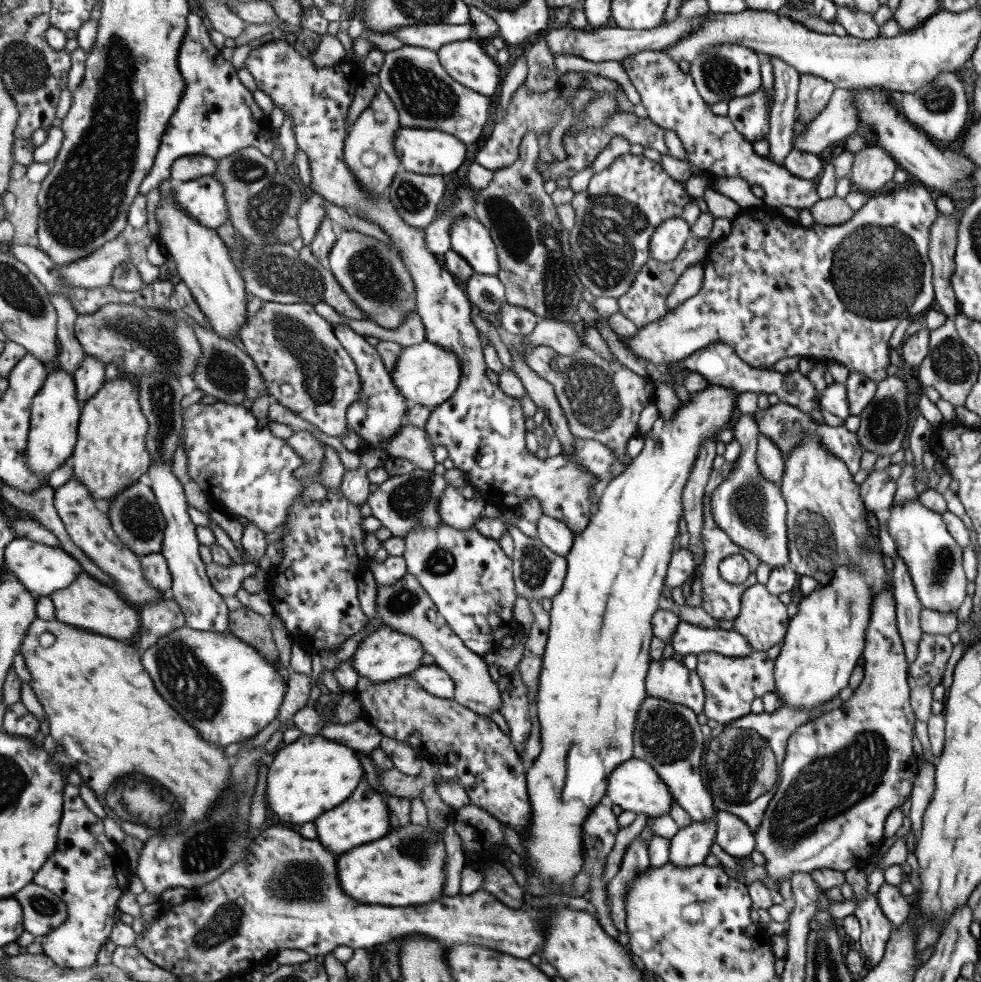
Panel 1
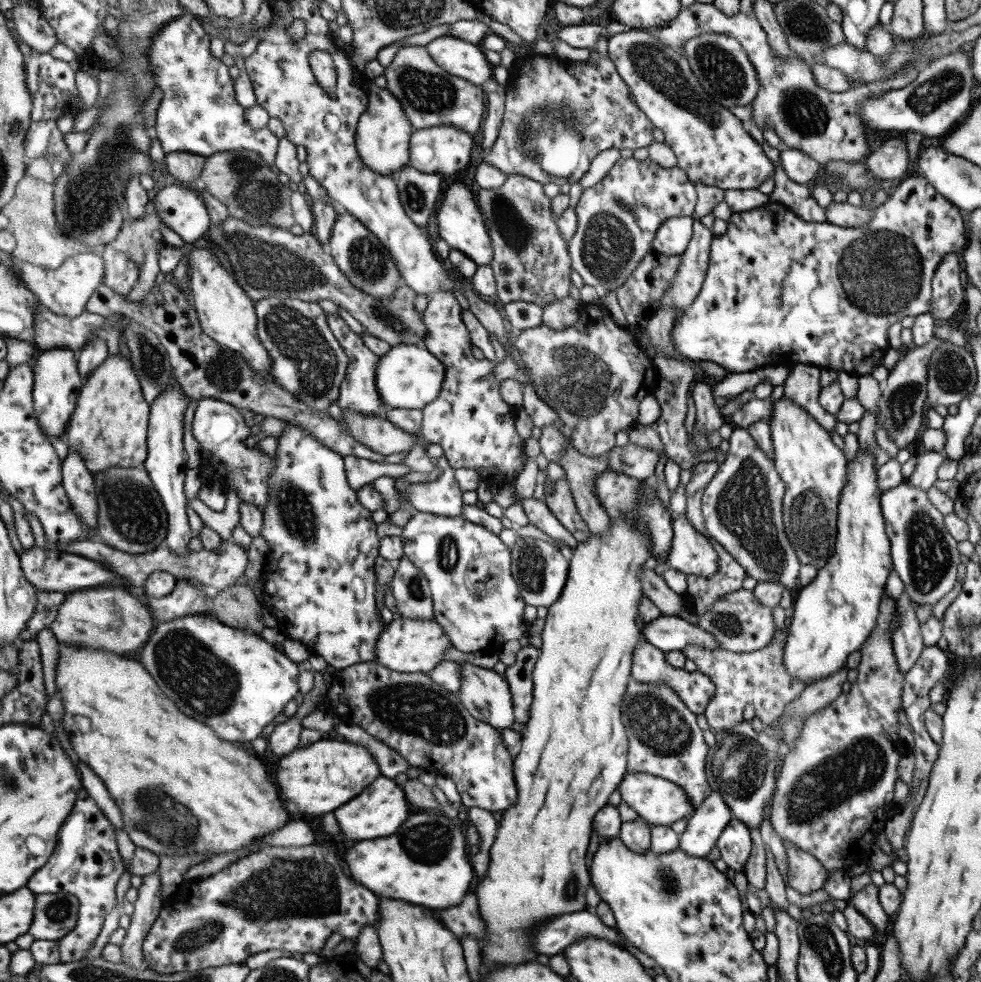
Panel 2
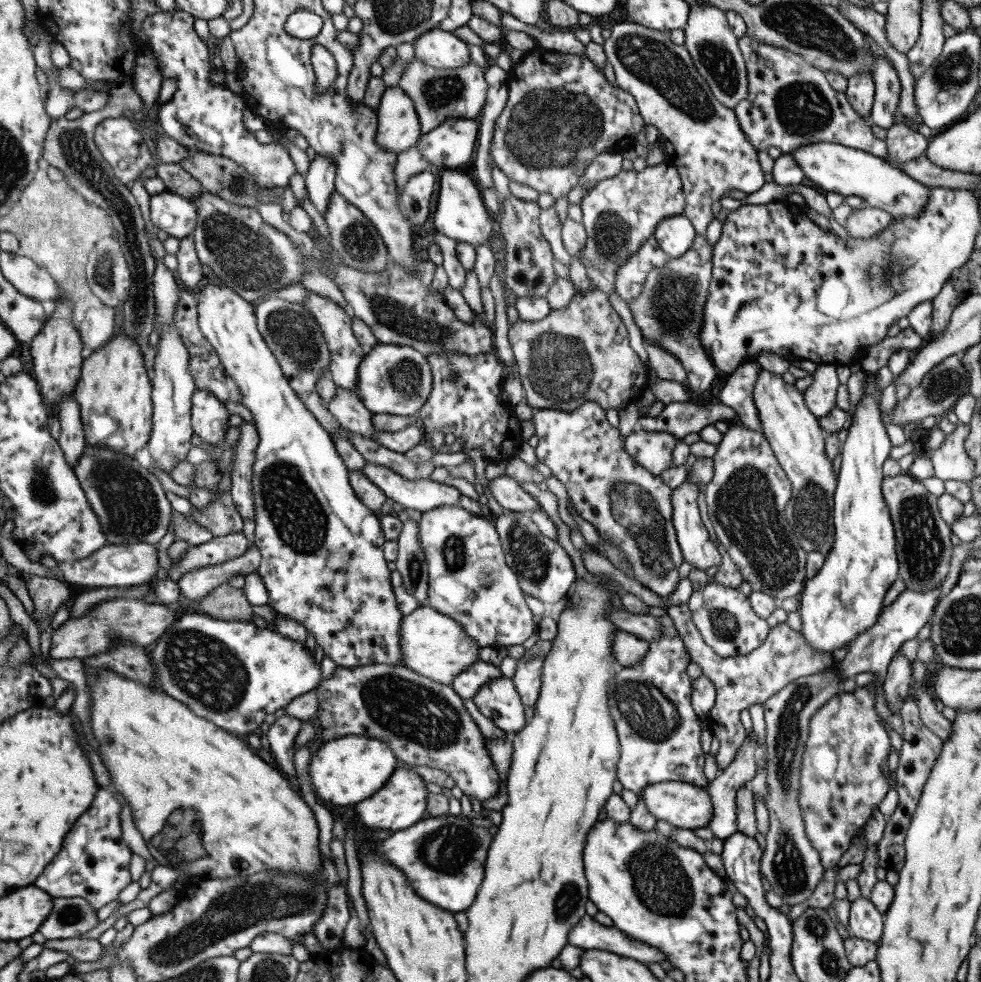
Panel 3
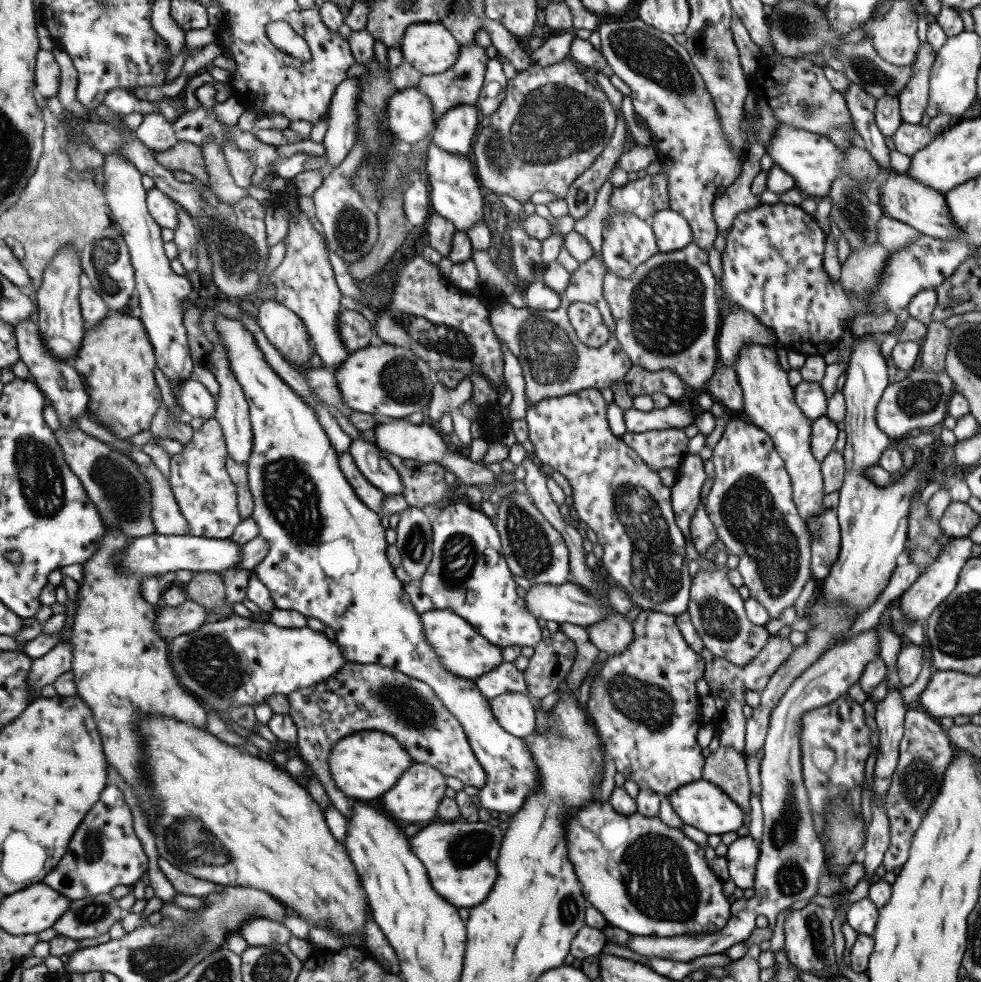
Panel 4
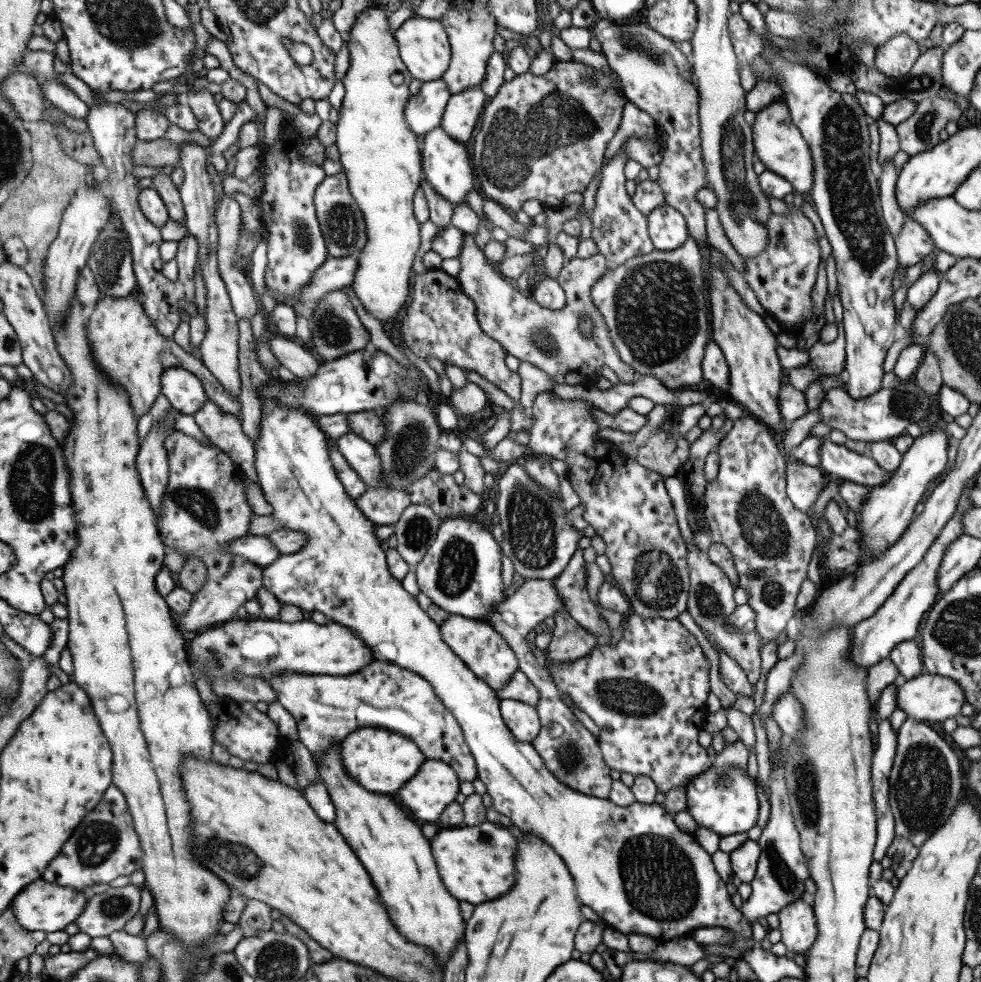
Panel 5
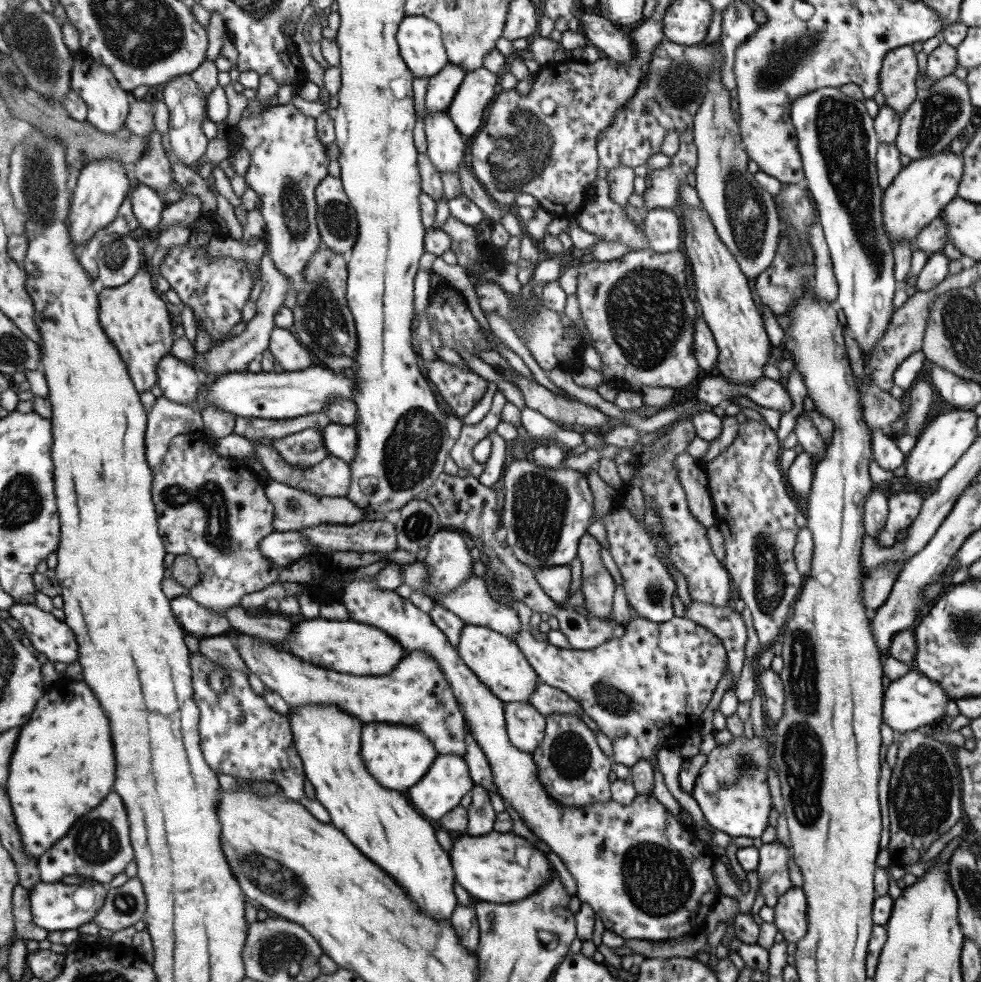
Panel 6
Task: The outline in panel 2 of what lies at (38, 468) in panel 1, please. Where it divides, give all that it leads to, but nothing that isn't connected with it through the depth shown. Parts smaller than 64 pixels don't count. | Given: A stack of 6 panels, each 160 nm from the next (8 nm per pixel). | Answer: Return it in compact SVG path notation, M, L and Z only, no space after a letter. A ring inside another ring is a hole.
M53 348L44 350L37 358L35 370L34 402L35 414L39 423L42 424L46 435L56 436L66 440L65 434L69 424L73 420L75 408L78 406L78 398L82 393L85 380L79 371L77 352L69 348Z

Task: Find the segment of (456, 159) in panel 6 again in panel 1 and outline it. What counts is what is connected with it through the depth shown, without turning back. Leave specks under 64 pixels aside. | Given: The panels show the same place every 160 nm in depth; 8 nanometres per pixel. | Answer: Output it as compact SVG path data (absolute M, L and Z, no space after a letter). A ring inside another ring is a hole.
M473 216L459 217L449 232L450 249L462 255L477 274L493 275L498 273L498 260L495 245L487 227Z

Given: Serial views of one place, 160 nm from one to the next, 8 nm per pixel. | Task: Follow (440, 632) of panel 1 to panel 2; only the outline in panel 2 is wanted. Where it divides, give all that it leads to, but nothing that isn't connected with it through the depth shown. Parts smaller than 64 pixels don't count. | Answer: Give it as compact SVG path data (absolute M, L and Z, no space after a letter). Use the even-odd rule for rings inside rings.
M407 556L395 564L392 593L403 618L431 622L434 620L433 600L423 571ZM466 660L456 662L460 666L460 687L455 694L466 707L469 713L476 719L480 719L495 729L510 729L514 723L512 711L512 698L505 679L495 673L493 669L485 669L475 666Z

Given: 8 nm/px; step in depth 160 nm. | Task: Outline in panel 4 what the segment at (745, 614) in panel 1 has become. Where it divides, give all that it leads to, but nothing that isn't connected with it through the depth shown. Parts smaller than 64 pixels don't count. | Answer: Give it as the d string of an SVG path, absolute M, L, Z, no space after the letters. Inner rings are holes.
M724 566L718 569L698 569L691 579L686 613L703 647L712 655L724 658L735 666L745 666L765 646L770 634L764 626L747 621L743 610L744 600L739 596L738 589L729 584L726 571Z

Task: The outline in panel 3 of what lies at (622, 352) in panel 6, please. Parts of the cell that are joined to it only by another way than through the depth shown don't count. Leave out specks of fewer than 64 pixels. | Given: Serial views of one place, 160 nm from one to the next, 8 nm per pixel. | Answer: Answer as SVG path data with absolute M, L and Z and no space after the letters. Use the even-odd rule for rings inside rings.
M696 234L691 246L677 258L668 258L660 267L651 269L643 281L640 293L628 302L629 312L635 326L639 329L641 339L645 343L657 344L657 347L671 354L681 367L685 370L686 379L684 383L695 393L703 393L710 390L715 380L716 372L711 360L703 352L699 343L699 331L704 319L703 309L708 295L709 281L712 269L712 248L707 244L704 234Z

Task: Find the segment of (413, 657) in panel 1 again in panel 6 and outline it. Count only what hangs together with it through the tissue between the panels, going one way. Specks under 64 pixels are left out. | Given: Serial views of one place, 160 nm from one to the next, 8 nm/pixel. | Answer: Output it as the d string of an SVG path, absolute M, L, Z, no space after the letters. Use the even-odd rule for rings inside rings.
M463 624L455 648L462 661L501 702L528 702L530 694L536 689L538 676L509 637L483 626Z

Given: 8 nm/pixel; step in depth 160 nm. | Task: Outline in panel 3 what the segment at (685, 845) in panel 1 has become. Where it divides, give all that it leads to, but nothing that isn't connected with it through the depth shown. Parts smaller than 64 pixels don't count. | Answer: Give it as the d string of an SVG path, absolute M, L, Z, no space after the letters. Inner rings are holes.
M749 731L742 745L736 750L731 762L722 769L719 776L716 776L714 780L705 786L712 804L712 816L707 827L703 828L710 830L715 839L725 840L731 836L731 834L738 832L736 830L735 814L736 790L739 789L742 784L748 783L756 775L755 753L759 747L760 744L758 743L756 734L753 731Z

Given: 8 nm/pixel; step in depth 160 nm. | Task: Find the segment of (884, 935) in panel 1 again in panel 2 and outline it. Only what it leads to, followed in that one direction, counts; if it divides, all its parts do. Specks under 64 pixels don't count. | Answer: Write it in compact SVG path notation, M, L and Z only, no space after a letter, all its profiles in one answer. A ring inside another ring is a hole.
M872 883L855 892L851 896L851 900L849 900L849 905L853 906L855 910L858 910L872 922L874 936L888 934L891 918L883 912L881 905L879 905L878 888Z

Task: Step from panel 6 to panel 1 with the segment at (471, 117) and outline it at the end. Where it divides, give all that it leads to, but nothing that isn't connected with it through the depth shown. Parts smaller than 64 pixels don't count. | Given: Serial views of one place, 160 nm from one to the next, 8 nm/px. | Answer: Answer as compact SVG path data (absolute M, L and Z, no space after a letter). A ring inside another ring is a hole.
M402 126L398 130L395 150L402 160L403 170L424 175L449 174L457 170L465 160L466 146L452 134L440 130L425 130L419 127Z

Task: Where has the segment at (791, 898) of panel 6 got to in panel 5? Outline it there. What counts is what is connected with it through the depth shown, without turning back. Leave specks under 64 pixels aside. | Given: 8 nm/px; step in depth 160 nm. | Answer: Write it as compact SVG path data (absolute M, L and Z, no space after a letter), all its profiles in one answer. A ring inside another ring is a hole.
M807 896L797 898L788 906L783 907L778 916L780 941L786 946L788 955L805 956L807 949L816 937L816 922L812 906Z

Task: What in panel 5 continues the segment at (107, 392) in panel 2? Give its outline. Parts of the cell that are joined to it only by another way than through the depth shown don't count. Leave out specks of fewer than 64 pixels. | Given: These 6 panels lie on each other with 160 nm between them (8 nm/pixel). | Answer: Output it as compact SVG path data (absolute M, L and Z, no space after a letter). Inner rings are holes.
M131 293L126 297L102 294L89 318L87 338L90 339L93 350L91 356L97 361L99 370L102 370L111 382L123 386L130 394L135 418L140 419L143 414L150 412L151 406L162 393L163 374L173 367L182 367L193 372L202 380L208 396L215 404L219 404L221 410L241 418L240 400L225 389L203 361L187 354L173 338L167 338L160 333L138 293Z

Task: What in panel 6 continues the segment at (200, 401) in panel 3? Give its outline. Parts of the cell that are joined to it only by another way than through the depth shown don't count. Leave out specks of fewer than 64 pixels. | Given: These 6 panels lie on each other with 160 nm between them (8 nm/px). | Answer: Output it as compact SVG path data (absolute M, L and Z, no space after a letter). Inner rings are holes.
M171 354L160 362L158 376L159 388L171 402L192 406L199 400L203 379L189 362Z

